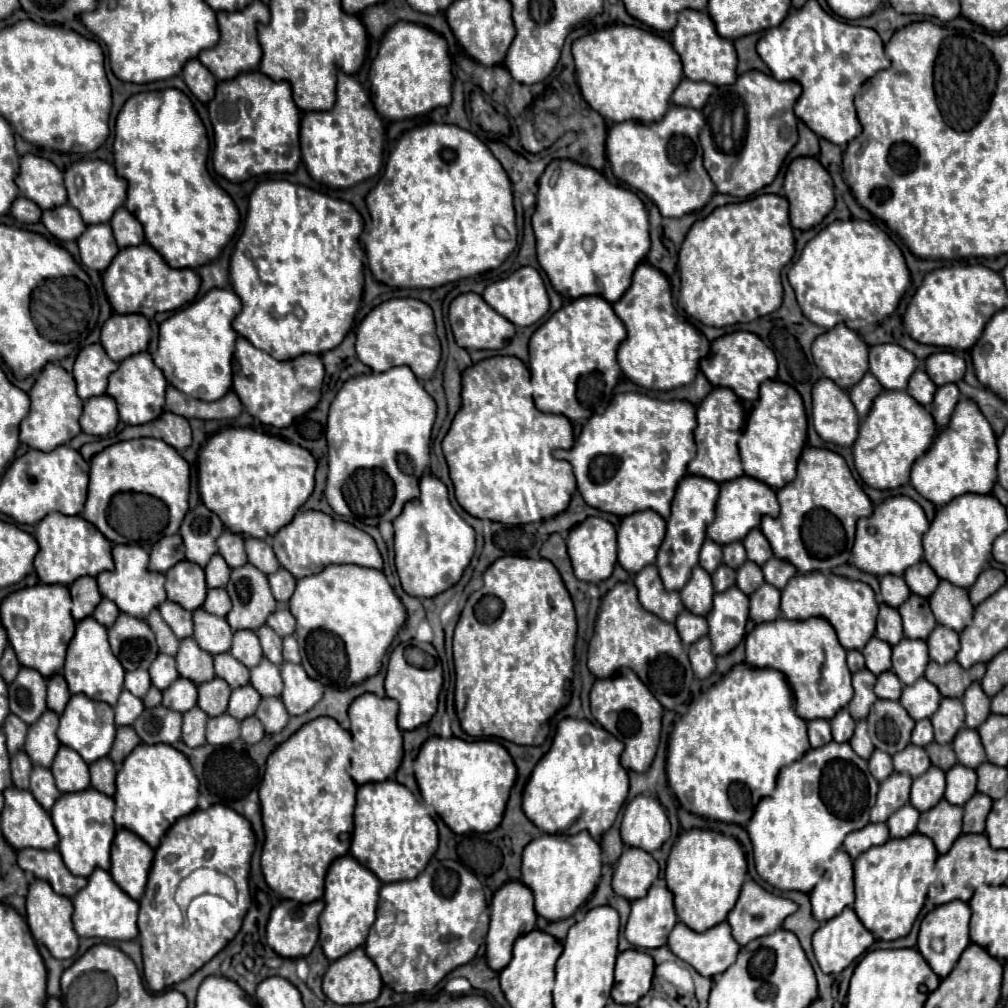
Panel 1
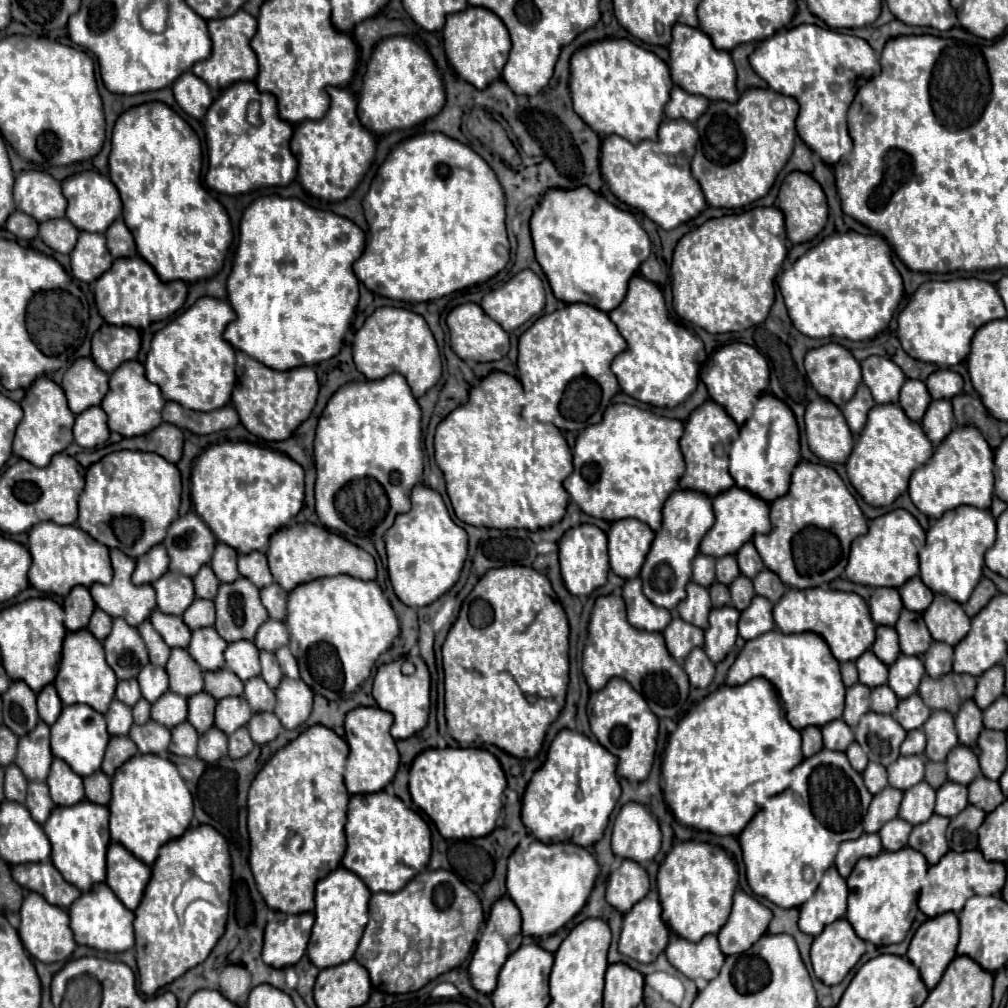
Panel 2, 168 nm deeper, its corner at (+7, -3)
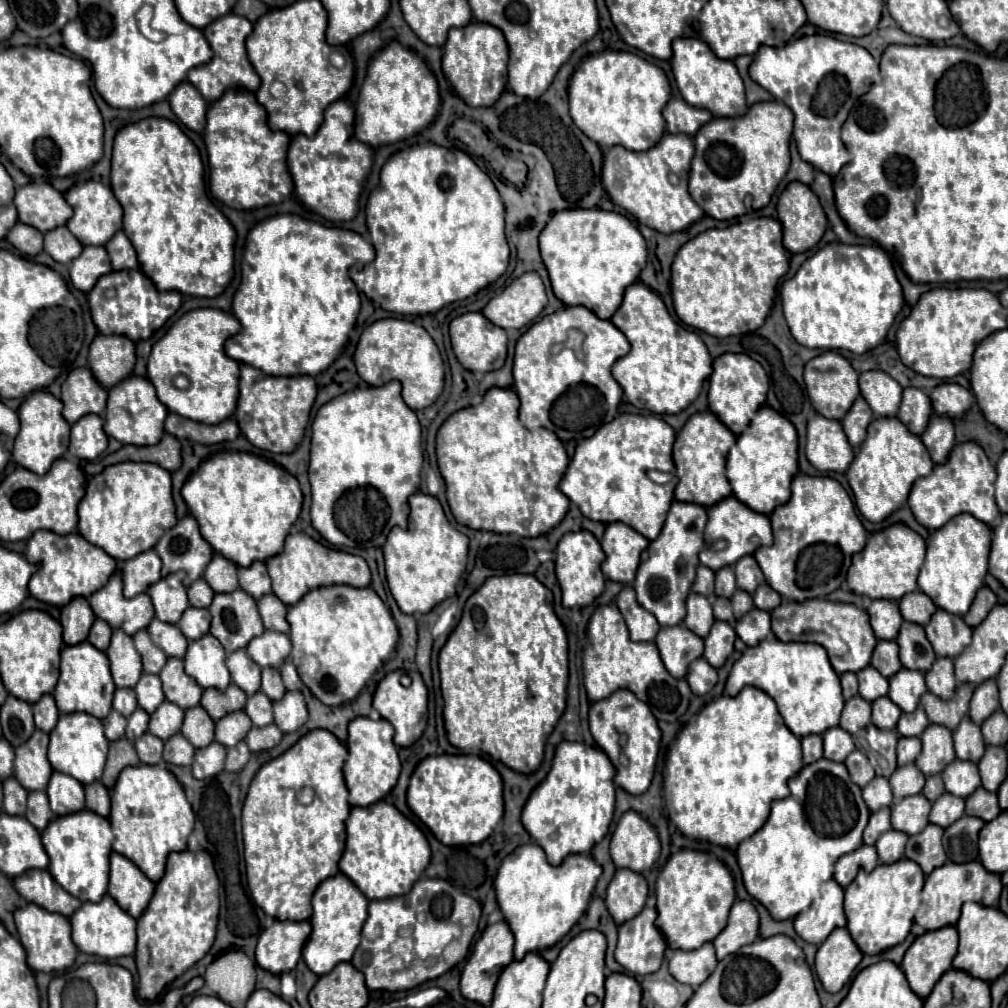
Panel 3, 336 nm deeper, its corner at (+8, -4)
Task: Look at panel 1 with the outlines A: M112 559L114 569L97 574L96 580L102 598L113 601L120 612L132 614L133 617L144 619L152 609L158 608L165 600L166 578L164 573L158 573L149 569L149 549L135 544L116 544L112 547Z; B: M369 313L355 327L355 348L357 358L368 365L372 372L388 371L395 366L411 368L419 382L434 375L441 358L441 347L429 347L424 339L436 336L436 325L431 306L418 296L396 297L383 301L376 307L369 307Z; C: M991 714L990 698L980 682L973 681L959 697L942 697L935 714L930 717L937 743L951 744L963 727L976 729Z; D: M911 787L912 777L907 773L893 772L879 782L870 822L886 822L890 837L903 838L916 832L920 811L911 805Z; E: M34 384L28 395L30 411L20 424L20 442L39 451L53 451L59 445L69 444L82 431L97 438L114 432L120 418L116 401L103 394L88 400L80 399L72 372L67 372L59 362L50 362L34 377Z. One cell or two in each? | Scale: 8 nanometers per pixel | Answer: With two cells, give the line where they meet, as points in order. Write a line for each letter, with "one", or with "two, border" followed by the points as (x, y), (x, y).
A: one
B: one
C: two, border (962, 698), (961, 704), (964, 711), (965, 725)
D: two, border (910, 802), (899, 806), (886, 819), (886, 822)
E: two, border (84, 402), (78, 418), (78, 423), (82, 430)

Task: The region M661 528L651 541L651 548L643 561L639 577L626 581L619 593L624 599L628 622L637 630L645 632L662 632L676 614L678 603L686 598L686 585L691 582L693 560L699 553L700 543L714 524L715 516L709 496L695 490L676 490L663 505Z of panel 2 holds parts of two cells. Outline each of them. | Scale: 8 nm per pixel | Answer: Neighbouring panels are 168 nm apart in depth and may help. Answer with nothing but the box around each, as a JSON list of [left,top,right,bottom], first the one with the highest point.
[[639,490,715,614],[619,577,672,633]]

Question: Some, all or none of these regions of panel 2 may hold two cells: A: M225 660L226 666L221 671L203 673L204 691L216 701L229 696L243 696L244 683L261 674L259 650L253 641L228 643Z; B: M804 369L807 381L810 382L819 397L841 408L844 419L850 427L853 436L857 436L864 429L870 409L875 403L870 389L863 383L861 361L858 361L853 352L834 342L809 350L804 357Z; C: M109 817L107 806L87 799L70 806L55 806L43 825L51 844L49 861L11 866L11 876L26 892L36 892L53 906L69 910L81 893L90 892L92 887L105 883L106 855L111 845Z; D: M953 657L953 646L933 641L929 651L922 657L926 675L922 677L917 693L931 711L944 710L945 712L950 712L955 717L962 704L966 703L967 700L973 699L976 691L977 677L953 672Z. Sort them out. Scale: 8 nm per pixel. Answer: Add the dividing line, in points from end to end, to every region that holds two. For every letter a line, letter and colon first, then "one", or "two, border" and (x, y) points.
A: two, border (225, 667), (234, 674), (243, 683)
B: two, border (862, 383), (855, 389), (855, 392), (842, 409)
C: two, border (49, 861), (64, 878), (80, 893)
D: two, border (952, 671), (936, 678), (926, 675)

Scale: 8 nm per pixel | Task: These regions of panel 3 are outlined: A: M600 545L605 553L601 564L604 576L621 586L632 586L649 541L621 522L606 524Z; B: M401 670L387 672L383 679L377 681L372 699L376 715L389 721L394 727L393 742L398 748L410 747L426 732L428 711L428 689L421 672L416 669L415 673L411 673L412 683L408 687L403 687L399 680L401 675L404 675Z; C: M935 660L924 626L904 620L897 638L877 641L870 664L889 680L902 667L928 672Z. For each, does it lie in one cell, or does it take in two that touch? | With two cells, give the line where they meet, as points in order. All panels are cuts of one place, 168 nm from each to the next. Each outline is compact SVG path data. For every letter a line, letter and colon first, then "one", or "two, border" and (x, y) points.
A: one
B: one
C: two, border (894, 639), (898, 653), (902, 666)

